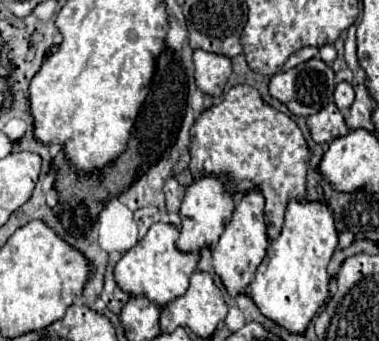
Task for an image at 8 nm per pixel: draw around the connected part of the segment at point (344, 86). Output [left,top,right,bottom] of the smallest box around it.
[334,82,354,110]

